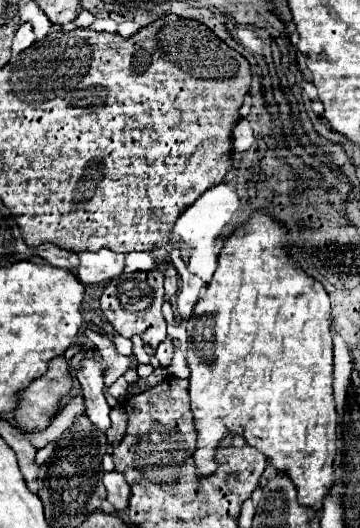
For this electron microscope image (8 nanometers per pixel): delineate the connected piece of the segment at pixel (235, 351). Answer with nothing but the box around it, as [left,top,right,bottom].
[186,212,338,512]

